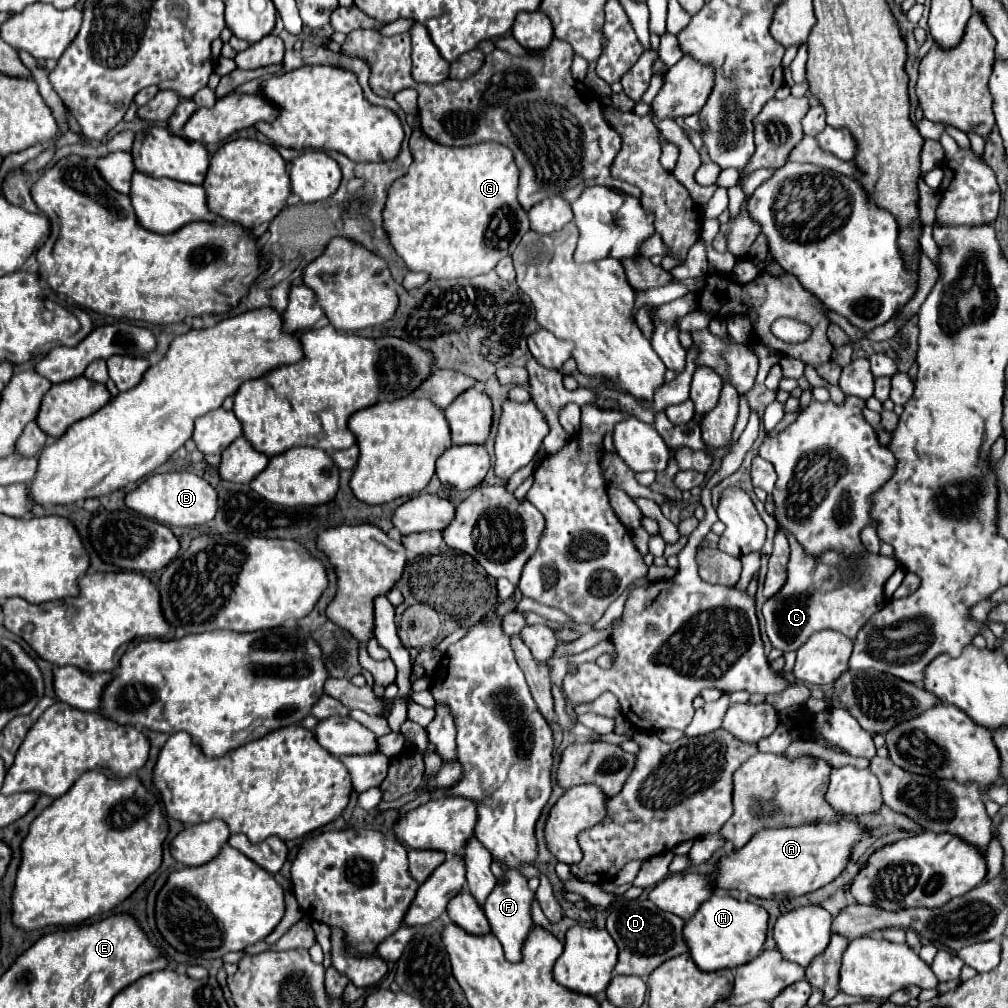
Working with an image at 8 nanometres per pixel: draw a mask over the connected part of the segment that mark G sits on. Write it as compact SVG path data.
M416 128L410 136L410 152L414 162L388 190L388 200L382 212L384 230L388 232L396 254L404 260L408 270L426 272L432 280L472 278L494 270L504 256L514 252L520 238L530 230L528 214L516 200L520 170L512 152L496 142L464 148L440 146L424 136L420 128Z

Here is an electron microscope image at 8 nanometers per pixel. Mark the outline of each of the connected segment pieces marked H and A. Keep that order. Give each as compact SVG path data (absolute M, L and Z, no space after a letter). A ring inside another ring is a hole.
M712 894L684 926L684 940L700 970L738 968L758 956L766 940L768 912L754 902L740 902L728 894Z
M842 816L832 822L800 824L798 828L766 828L756 832L752 840L740 850L722 856L718 862L716 888L742 890L758 898L788 900L814 892L830 882L834 882L846 868L854 844L868 834L856 818Z

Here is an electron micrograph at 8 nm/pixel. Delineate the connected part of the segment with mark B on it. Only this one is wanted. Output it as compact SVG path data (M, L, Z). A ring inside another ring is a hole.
M166 472L148 476L124 496L124 504L130 510L168 526L200 526L210 522L218 512L216 490L204 478L192 472Z

